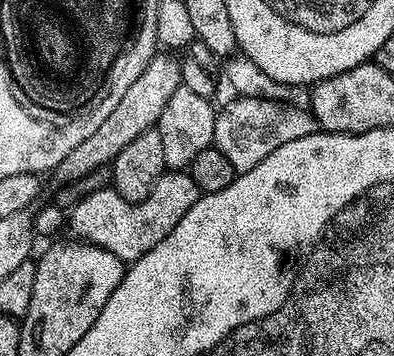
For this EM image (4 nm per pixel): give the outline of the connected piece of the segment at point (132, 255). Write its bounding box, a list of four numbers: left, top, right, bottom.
[73,170,201,262]

